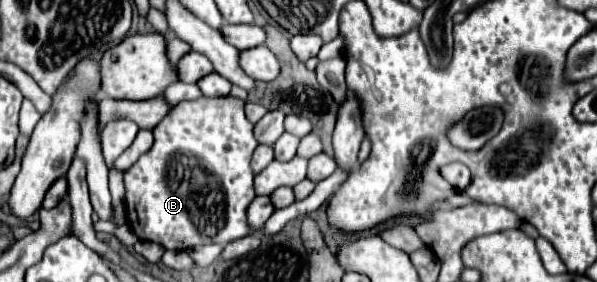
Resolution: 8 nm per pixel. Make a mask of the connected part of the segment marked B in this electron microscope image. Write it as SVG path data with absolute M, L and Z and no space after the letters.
M224 96L224 98L198 98L198 100L192 100L192 102L176 104L172 108L172 114L168 114L168 118L164 118L164 122L160 122L160 126L156 126L152 150L148 150L148 154L142 154L138 158L138 162L124 172L126 218L130 222L130 228L134 230L134 234L140 240L150 240L150 242L156 242L156 244L172 244L172 246L164 246L166 250L188 250L188 248L194 248L194 246L200 246L200 244L228 244L232 240L254 234L252 226L248 224L246 210L248 210L250 202L256 198L254 172L252 172L252 166L250 166L250 160L252 160L256 146L258 146L258 140L254 138L254 124L246 120L242 100L236 100L232 96Z

